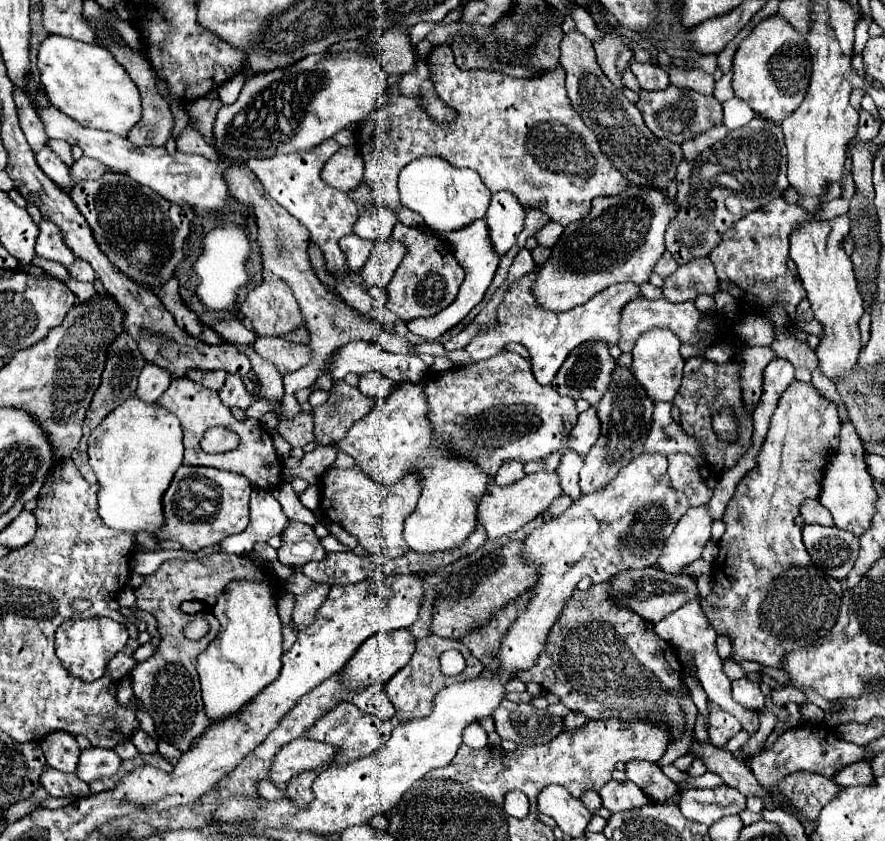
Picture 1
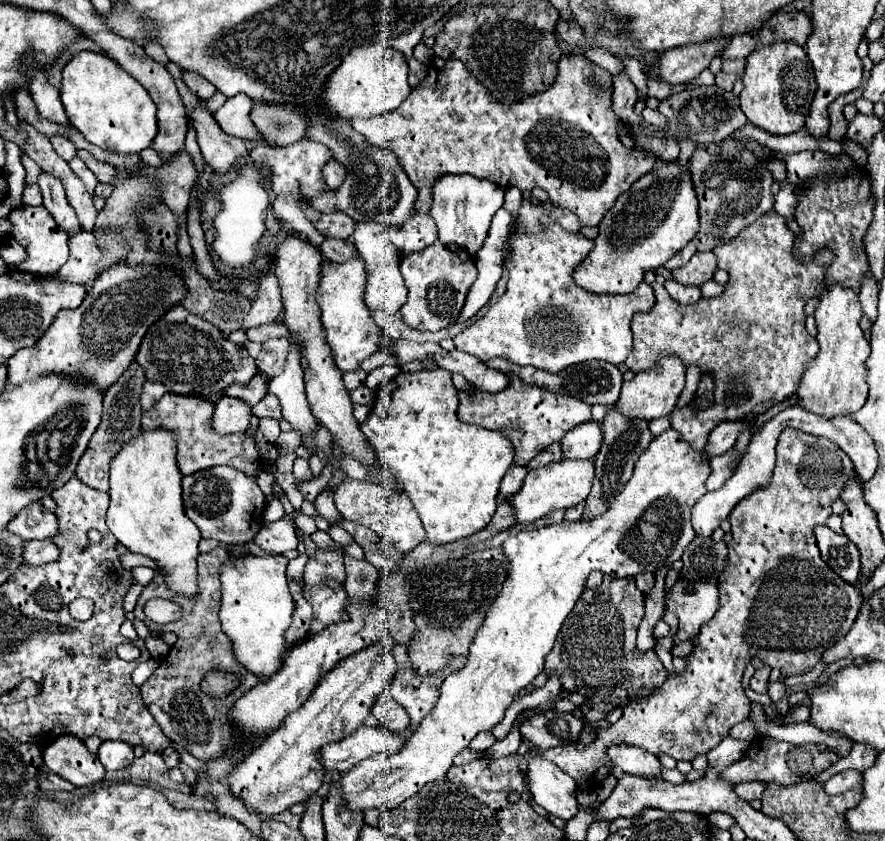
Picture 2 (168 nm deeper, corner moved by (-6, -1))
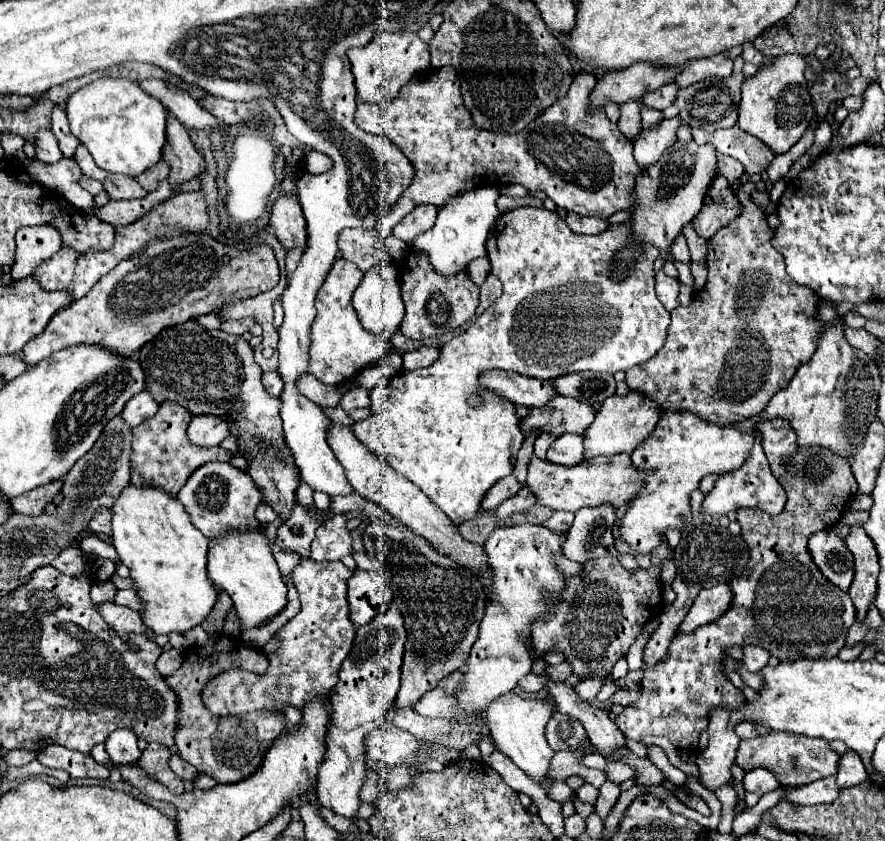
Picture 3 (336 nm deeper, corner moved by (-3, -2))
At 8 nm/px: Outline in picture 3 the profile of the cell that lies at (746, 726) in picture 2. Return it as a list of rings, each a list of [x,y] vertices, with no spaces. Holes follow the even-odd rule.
[[[750,721],[738,723],[738,725],[734,727],[734,731],[736,731],[736,735],[738,735],[740,739],[752,739],[752,737],[758,737],[756,727],[754,727],[754,723],[750,723]]]

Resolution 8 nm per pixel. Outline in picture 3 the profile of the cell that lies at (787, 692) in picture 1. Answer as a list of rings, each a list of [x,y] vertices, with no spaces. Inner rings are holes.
[[[742,667],[738,669],[738,673],[742,675],[742,679],[744,679],[744,683],[748,685],[748,687],[752,687],[752,689],[756,689],[756,691],[760,691],[762,687],[764,687],[764,677],[760,675],[760,673],[746,673]]]

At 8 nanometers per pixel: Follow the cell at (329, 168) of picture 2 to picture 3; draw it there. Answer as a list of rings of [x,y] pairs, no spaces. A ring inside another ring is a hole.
[[[310,151],[308,157],[304,157],[304,169],[308,173],[324,173],[332,169],[332,159],[328,155],[322,155],[318,151]]]

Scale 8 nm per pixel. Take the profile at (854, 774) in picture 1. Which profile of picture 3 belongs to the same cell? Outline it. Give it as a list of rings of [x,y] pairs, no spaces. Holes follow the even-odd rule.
[[[826,777],[818,779],[808,785],[800,785],[784,795],[786,801],[798,803],[798,805],[816,805],[816,803],[832,803],[836,801],[840,789],[836,785],[836,777]]]

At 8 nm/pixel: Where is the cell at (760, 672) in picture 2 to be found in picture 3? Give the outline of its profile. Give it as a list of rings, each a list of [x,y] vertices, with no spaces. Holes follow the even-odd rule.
[[[744,647],[744,659],[742,659],[742,665],[746,671],[750,673],[760,673],[766,665],[768,665],[768,651],[766,649],[760,649],[760,647]]]

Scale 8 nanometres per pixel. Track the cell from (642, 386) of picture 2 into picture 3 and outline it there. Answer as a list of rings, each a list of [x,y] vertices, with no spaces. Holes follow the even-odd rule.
[[[628,391],[622,397],[618,393],[614,393],[612,397],[608,397],[602,403],[602,407],[596,411],[594,423],[584,433],[584,447],[586,447],[584,457],[632,453],[644,439],[650,437],[656,423],[660,421],[660,415],[662,415],[660,411],[662,411],[662,407],[640,391]]]

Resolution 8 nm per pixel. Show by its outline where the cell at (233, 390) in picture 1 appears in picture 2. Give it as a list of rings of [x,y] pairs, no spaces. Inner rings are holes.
[[[225,396],[215,404],[211,428],[221,436],[233,432],[245,432],[249,426],[249,418],[251,418],[251,406],[245,400]]]

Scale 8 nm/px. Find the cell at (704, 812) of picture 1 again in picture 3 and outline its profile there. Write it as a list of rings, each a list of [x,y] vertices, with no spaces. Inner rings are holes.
[[[752,769],[744,777],[744,789],[750,793],[756,793],[760,797],[774,791],[778,785],[780,783],[776,781],[776,777],[768,769]]]

